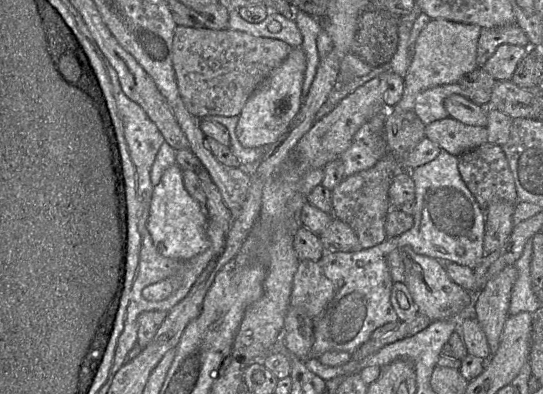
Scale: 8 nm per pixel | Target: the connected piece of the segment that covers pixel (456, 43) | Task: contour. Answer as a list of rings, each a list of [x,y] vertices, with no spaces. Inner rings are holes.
[[[431,19],[420,32],[412,47],[411,60],[404,80],[402,97],[394,108],[411,111],[415,99],[424,90],[438,85],[457,83],[477,66],[477,43],[481,27],[445,19]]]

